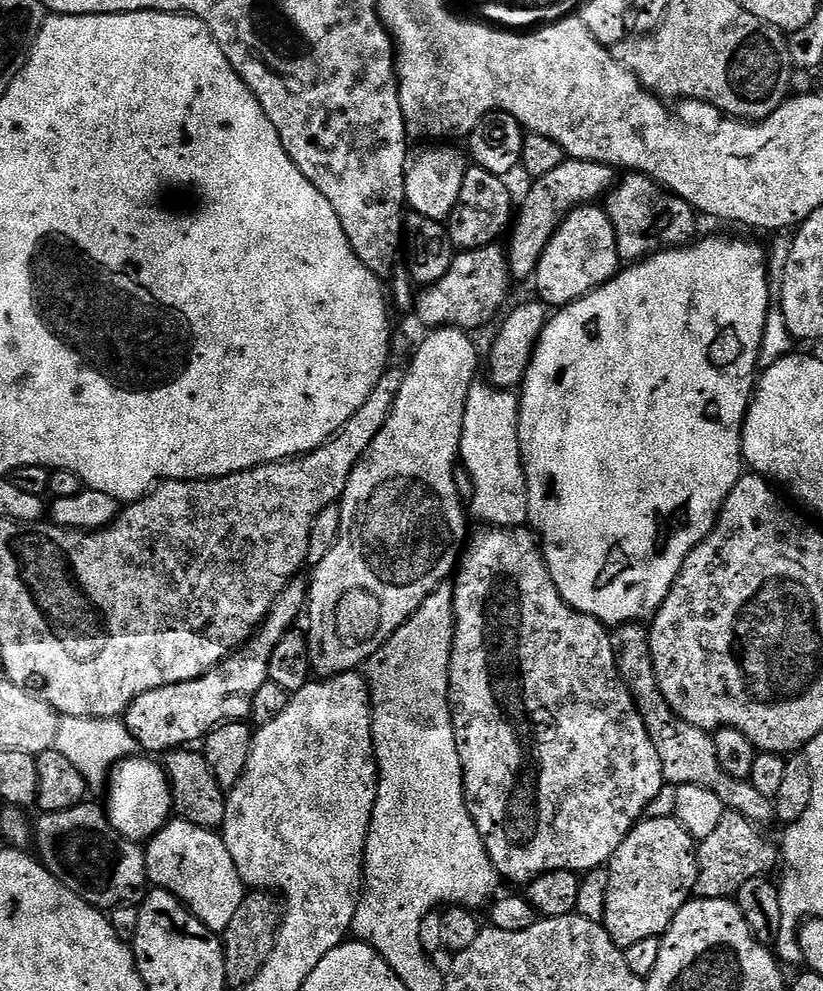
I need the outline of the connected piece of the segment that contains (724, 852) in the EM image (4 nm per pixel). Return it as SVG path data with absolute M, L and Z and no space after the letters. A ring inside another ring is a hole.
M725 811L722 822L714 829L710 838L699 841L696 849L698 858L698 882L695 895L702 900L727 900L735 897L742 885L750 878L768 876L778 868L778 848L763 836L761 829L742 814Z

